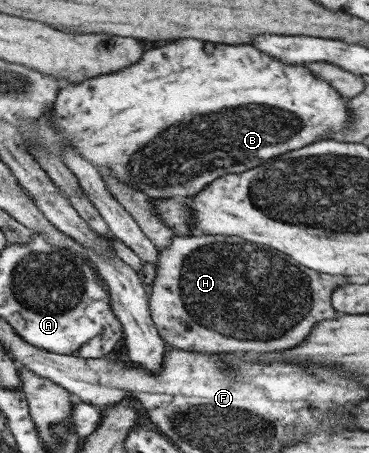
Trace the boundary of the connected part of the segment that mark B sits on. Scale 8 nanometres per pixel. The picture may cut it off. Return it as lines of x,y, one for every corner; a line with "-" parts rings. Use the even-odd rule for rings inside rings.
194,38
177,39
161,47
149,49
143,53
142,58
127,68
103,74
98,77
88,78
79,83
69,83
63,86
56,96
55,107
49,115
41,116
35,121
35,127
29,133
22,133
23,144
28,153
33,157
33,150
39,150
44,155
55,156
62,160
63,148
67,144
73,144
75,152
87,158
95,168
99,166
109,166
113,170
113,176
119,178
121,183
133,187
138,192
145,194
151,199
167,199
174,197
187,197
198,194
199,190
204,190
209,182
226,174
242,173
246,170
255,168
263,164
266,160
278,157
280,154
287,153
293,149
297,150
303,146
309,145
326,136
326,133
336,134
342,132
343,127
349,123
349,108
347,108
347,99
323,78
315,76
309,72
307,65
291,66
283,64
276,59
270,58
267,54
259,52
255,46
250,44
228,45
227,43
215,44
214,42
205,42

